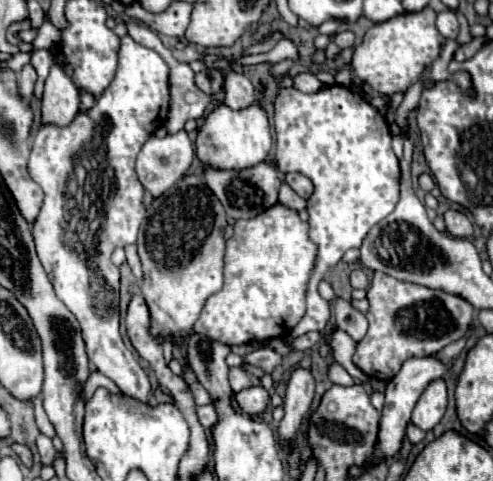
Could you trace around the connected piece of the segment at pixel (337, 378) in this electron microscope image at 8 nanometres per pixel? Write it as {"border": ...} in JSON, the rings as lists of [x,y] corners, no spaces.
{"border":[[[332,362],[332,364],[328,366],[328,378],[330,378],[332,384],[342,386],[352,386],[354,384],[352,376],[350,376],[338,362]]]}

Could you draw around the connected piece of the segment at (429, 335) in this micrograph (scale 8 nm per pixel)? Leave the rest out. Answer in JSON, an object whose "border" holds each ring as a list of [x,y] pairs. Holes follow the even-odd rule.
{"border":[[[376,272],[372,284],[368,288],[368,302],[370,310],[366,312],[368,318],[368,332],[358,342],[352,362],[370,378],[378,378],[388,382],[400,370],[400,366],[414,356],[432,356],[440,352],[444,346],[462,338],[474,318],[474,308],[462,300],[460,296],[430,290],[426,286],[400,282],[388,274]],[[396,314],[398,314],[398,328],[396,328]]]}

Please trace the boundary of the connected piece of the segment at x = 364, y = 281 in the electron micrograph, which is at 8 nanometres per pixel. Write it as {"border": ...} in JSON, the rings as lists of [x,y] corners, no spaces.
{"border":[[[356,268],[356,270],[352,270],[352,274],[350,274],[350,284],[352,284],[352,288],[368,288],[368,276],[364,274],[364,270],[362,268]]]}

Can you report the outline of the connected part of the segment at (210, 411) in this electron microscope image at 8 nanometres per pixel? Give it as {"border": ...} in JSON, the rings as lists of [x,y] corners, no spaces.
{"border":[[[214,404],[198,406],[198,418],[200,418],[200,424],[202,424],[204,428],[212,428],[212,426],[218,422],[218,414],[216,414]]]}

